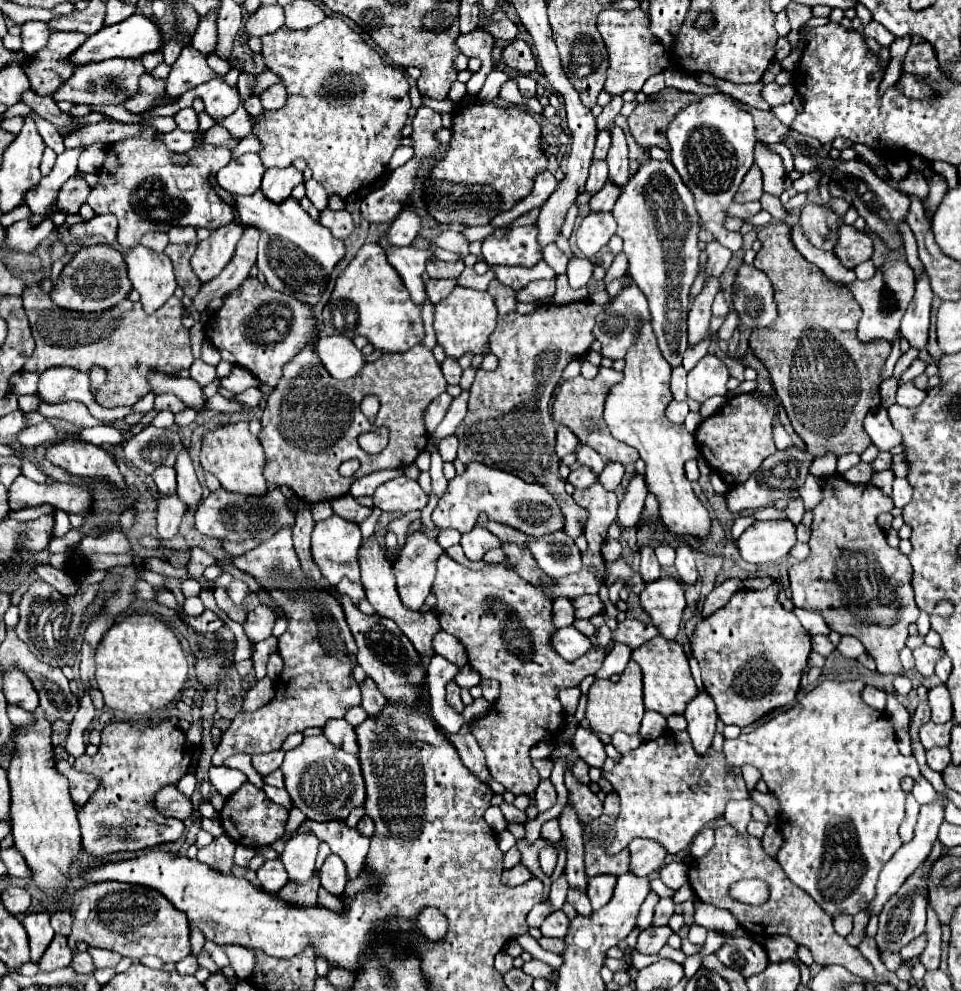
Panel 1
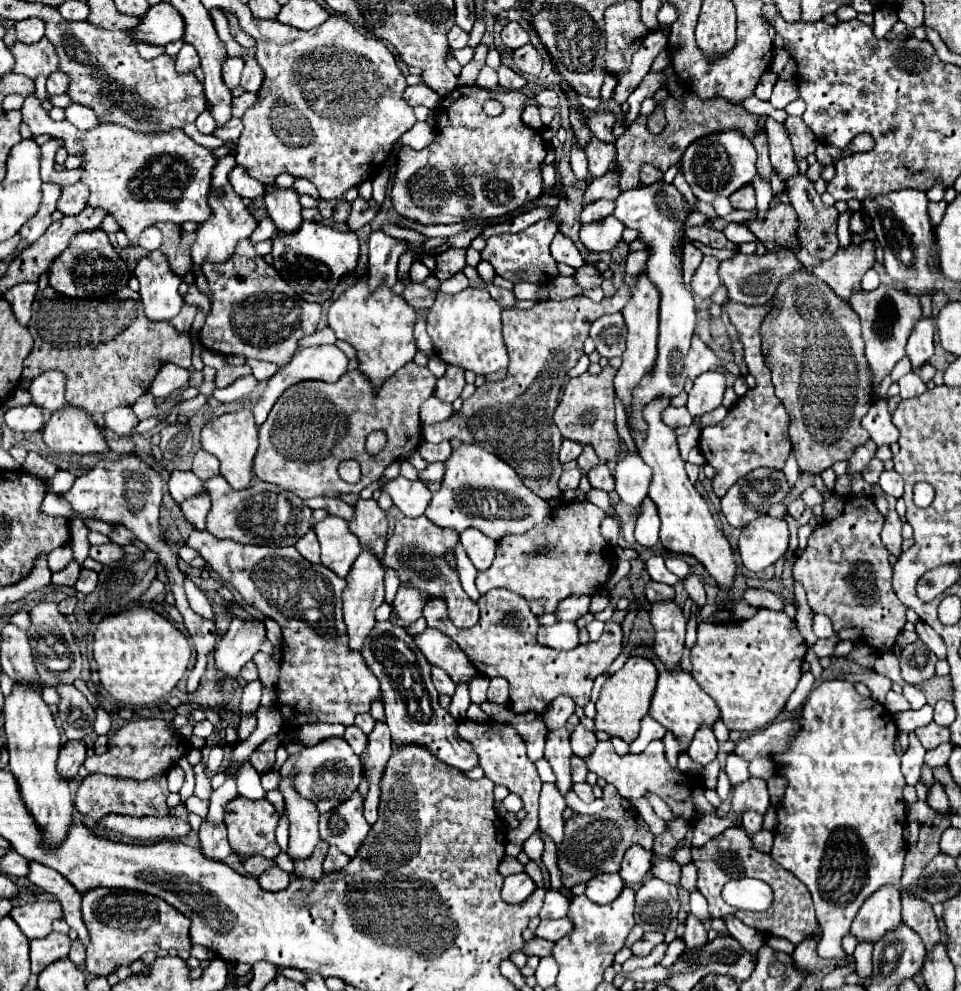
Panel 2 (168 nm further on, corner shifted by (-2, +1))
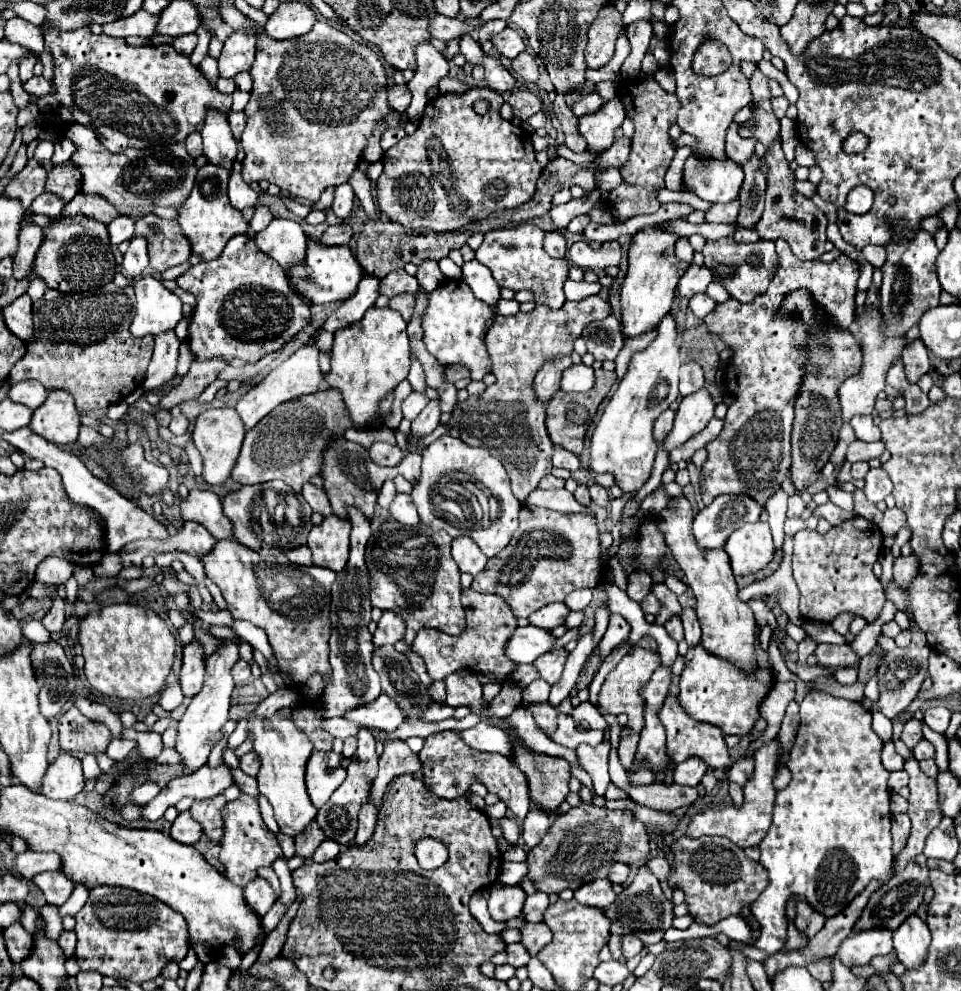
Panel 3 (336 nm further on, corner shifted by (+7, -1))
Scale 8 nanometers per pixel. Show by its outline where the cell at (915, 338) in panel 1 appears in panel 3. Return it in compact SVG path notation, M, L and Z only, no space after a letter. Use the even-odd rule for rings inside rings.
M916 338L904 346L902 362L904 362L904 370L906 370L906 376L910 382L918 382L920 376L928 372L930 358L928 358L928 350L920 338Z

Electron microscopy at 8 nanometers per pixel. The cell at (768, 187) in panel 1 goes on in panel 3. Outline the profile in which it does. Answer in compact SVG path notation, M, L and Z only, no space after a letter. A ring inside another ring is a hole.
M762 102L756 110L756 130L752 136L764 144L764 148L770 148L776 140L780 140L780 122L772 114L770 102Z

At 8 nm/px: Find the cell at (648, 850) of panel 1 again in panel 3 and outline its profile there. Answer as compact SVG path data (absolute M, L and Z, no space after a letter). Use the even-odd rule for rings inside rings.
M616 862L616 864L612 864L612 868L610 868L608 880L614 882L614 884L624 884L626 878L628 878L628 874L630 874L630 866L624 864L624 862Z

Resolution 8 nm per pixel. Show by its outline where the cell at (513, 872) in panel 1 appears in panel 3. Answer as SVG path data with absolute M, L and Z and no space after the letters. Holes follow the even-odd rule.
M494 884L490 888L490 898L488 898L488 912L496 922L506 922L516 916L520 916L522 906L526 900L526 892L514 884Z

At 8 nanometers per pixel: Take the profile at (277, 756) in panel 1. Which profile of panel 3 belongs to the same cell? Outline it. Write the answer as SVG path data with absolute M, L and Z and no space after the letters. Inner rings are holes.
M248 752L244 756L240 756L240 770L250 774L250 776L256 776L256 770L260 768L260 758L256 758L254 752Z

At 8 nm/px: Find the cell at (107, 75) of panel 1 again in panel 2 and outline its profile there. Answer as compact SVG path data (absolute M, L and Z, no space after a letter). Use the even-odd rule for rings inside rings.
M61 70L53 72L53 76L49 76L49 78L47 78L47 94L51 94L51 96L65 94L67 86L69 86L69 76L67 76L67 74L63 74Z

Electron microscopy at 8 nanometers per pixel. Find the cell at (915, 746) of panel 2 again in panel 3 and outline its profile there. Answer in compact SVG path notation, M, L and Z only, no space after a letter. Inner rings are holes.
M896 770L896 772L890 772L890 780L888 780L888 790L894 794L898 792L902 786L908 784L908 774L904 770Z

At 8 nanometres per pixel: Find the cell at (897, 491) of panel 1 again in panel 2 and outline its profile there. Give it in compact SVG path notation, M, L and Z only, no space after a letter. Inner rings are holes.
M885 470L879 478L879 486L885 494L891 494L895 498L903 496L903 480L901 476L897 476L895 470Z

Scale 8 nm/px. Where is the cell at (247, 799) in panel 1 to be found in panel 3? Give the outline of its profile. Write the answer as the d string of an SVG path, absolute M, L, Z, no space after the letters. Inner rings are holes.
M242 794L238 800L228 802L222 810L224 818L224 836L220 840L220 864L226 868L226 876L244 888L252 878L256 878L256 870L260 866L272 866L276 858L282 856L282 850L278 846L278 840L274 832L268 830L264 824L260 810L258 810L258 800L252 796Z

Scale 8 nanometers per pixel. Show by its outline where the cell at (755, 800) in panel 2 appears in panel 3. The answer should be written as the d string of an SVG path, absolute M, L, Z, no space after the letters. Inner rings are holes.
M744 758L744 760L734 762L734 764L728 768L728 772L726 772L728 782L738 784L740 788L744 788L744 786L748 784L748 780L752 778L752 774L754 774L754 760L752 760L752 758Z

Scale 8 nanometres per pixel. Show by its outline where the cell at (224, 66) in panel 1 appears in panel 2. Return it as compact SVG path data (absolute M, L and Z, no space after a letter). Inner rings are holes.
M227 56L223 62L223 80L227 84L227 88L235 88L239 86L239 78L241 78L241 70L245 66L245 60L241 56Z

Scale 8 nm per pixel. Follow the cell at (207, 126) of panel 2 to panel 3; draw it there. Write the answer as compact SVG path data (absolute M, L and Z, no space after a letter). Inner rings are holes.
M192 132L192 136L186 138L186 150L192 154L192 158L198 158L202 154L202 136L200 132Z

